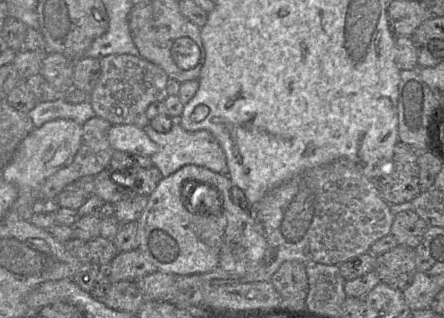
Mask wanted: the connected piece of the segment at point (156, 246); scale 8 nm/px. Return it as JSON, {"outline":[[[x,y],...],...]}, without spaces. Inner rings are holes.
{"outline":[[[186,165],[173,174],[163,177],[155,190],[148,196],[148,202],[137,220],[138,250],[150,261],[157,271],[179,275],[205,274],[221,268],[233,276],[244,277],[253,272],[264,259],[268,248],[262,224],[256,218],[253,208],[244,209],[234,203],[231,197],[233,184],[227,175],[208,168]],[[204,185],[201,201],[215,203],[226,217],[226,226],[221,232],[213,232],[211,225],[201,227],[200,238],[192,229],[189,207],[192,207],[192,193],[195,186]]]}

